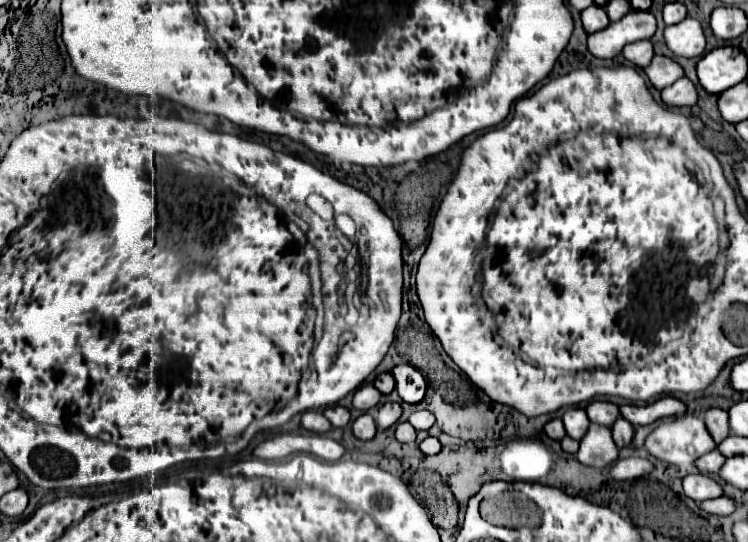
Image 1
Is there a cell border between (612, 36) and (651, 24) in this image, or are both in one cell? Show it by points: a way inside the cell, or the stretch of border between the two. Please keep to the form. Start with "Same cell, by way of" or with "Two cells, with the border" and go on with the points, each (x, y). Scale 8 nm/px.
Same cell, by way of (617, 34)

